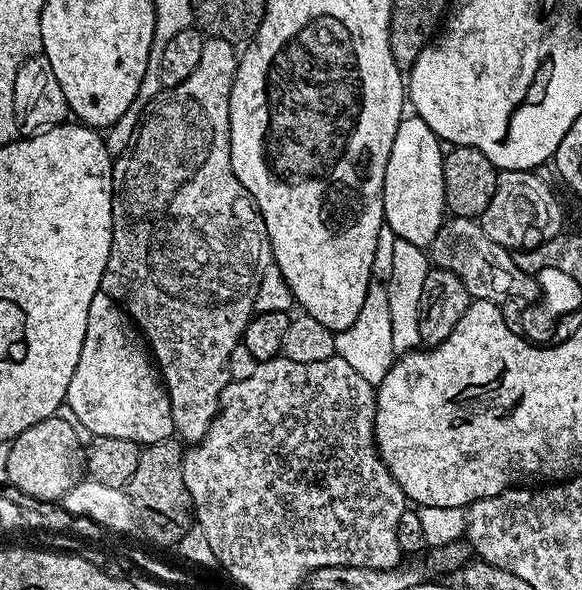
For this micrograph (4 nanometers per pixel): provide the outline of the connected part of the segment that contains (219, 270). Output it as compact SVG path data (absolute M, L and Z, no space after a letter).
M208 37L202 47L202 59L198 59L198 67L182 83L172 89L164 89L139 114L139 125L136 128L135 140L127 153L119 158L114 165L112 188L114 204L112 207L112 250L106 263L106 271L100 280L103 292L111 295L129 318L142 330L151 356L158 366L158 372L168 391L170 411L172 412L172 428L175 436L184 443L195 443L203 439L211 427L216 413L220 410L220 396L230 380L230 351L241 344L244 329L254 316L256 292L262 283L262 275L273 265L272 244L266 231L264 216L256 206L256 200L238 183L230 163L230 91L236 78L238 49L226 39Z

